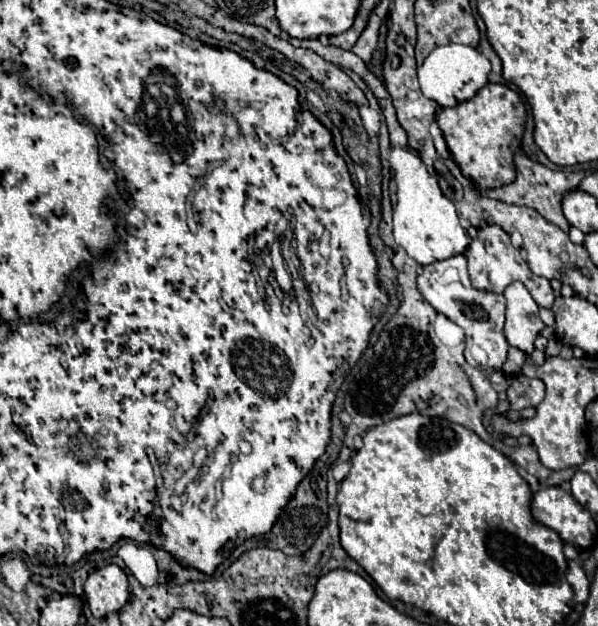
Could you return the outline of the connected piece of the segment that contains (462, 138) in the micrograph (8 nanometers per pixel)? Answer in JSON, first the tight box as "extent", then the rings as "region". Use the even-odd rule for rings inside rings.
{"extent":[437,83,527,189],"region":[[[487,83],[473,99],[459,103],[457,107],[445,107],[437,115],[437,123],[455,163],[461,167],[465,177],[483,189],[495,189],[515,179],[513,155],[521,145],[525,119],[527,109],[523,97],[499,83]]]}

